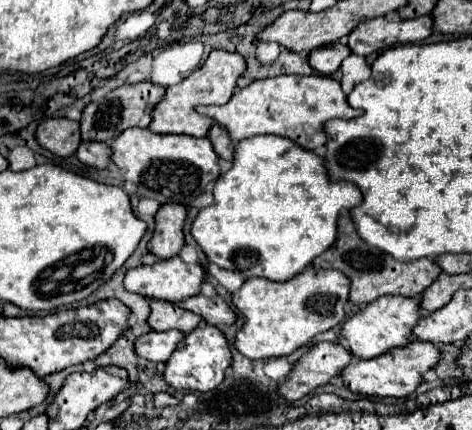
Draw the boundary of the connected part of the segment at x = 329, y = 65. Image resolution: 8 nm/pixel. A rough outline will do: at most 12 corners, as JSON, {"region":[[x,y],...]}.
{"region":[[345,42],[317,48],[309,64],[319,74],[333,74],[351,54]]}

